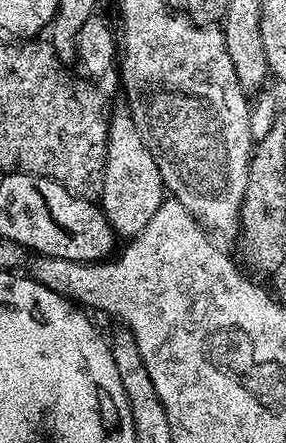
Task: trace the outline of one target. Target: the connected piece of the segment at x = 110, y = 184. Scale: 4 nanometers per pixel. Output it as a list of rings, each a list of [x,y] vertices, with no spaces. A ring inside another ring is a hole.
[[[125,105],[113,107],[106,141],[106,153],[102,167],[102,192],[100,205],[106,219],[119,239],[135,238],[156,216],[156,208],[164,201],[164,187],[160,168],[150,149],[144,144],[136,128],[136,120]]]

